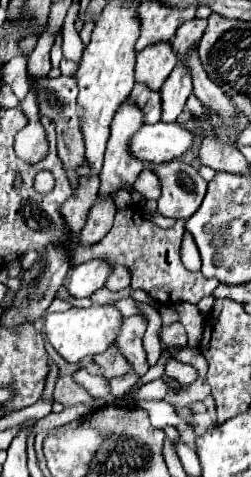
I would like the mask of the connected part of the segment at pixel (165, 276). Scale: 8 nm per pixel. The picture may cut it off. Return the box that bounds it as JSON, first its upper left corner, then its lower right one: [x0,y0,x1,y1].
[72,206,218,304]

